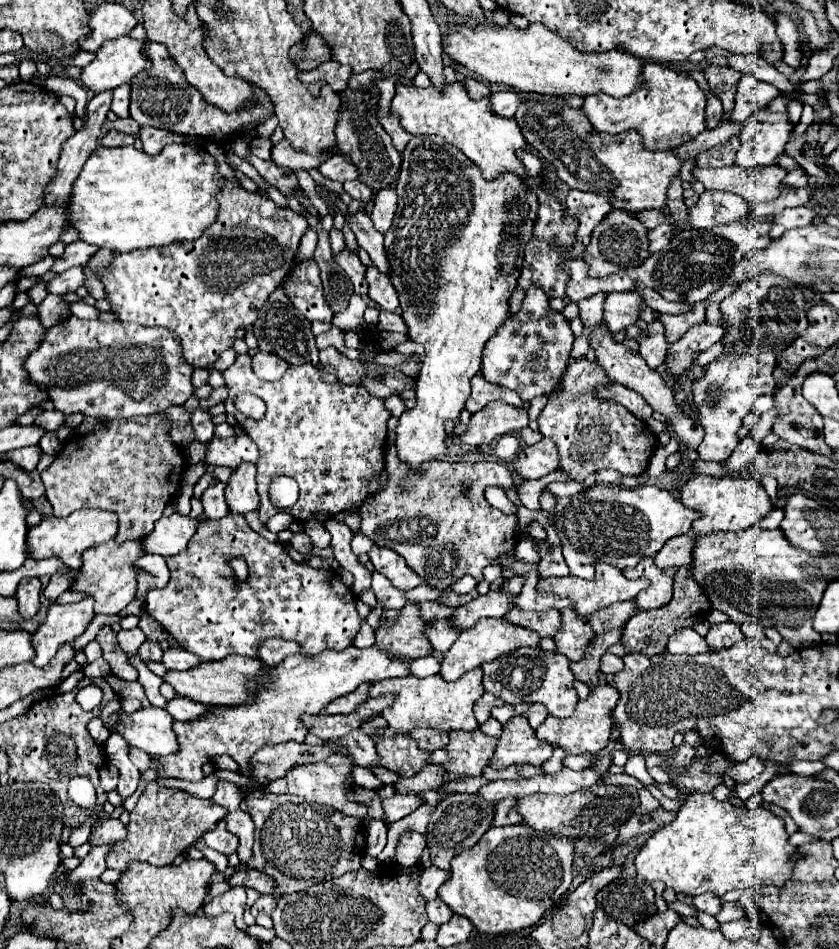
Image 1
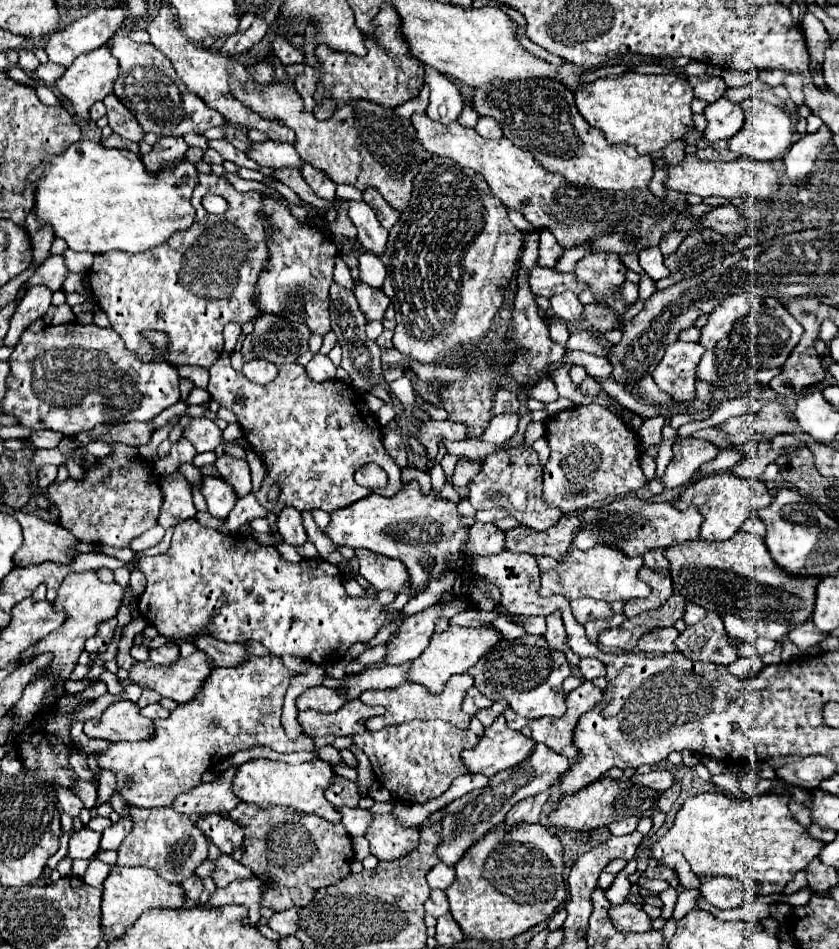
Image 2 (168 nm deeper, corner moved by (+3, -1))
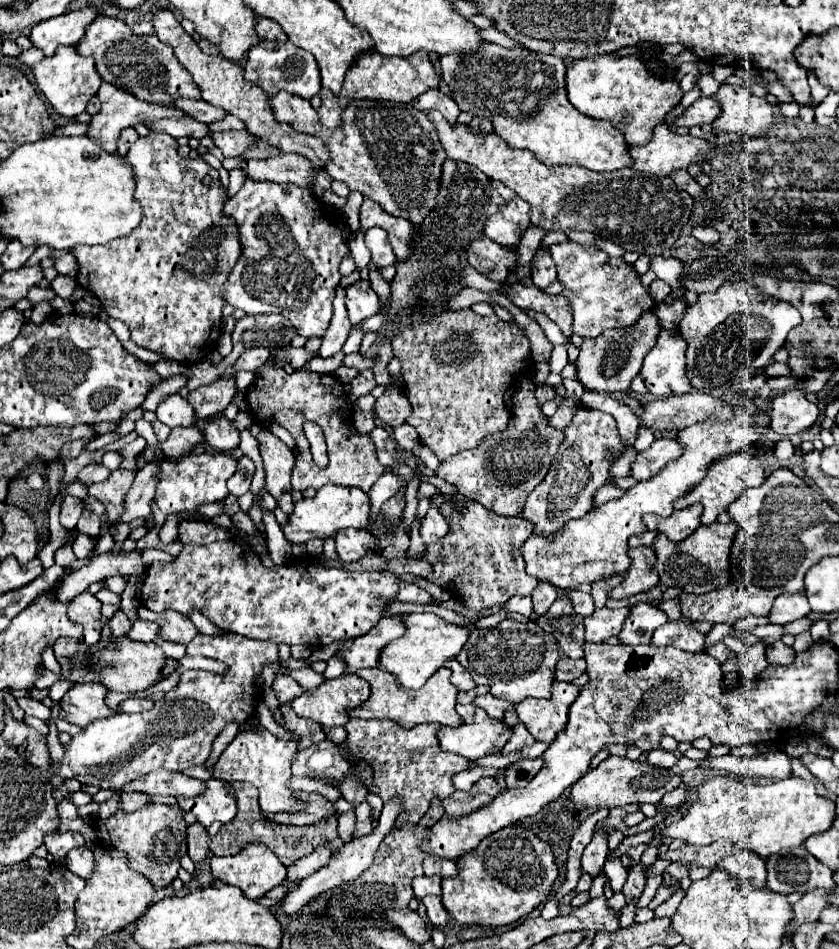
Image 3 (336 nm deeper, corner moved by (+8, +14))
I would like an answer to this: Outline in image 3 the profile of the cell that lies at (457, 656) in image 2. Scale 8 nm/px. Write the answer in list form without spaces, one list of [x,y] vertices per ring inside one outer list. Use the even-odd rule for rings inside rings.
[[[404,613],[402,623],[406,627],[406,633],[384,645],[378,657],[378,665],[384,671],[392,673],[396,681],[406,689],[420,689],[424,681],[444,665],[444,661],[456,657],[470,633],[468,627],[448,623],[434,613]]]

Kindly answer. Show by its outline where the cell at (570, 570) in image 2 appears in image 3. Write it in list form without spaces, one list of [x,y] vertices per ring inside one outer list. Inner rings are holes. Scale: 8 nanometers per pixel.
[[[732,401],[728,405],[734,411],[730,419],[706,419],[702,423],[678,431],[676,441],[682,447],[682,455],[666,463],[648,481],[640,481],[628,491],[624,491],[620,499],[612,499],[600,507],[590,509],[580,519],[568,521],[568,525],[564,525],[564,529],[556,533],[556,541],[540,541],[540,537],[528,537],[528,541],[522,547],[526,573],[536,579],[546,579],[558,589],[572,589],[582,583],[594,583],[614,573],[628,571],[628,537],[646,531],[646,525],[642,523],[644,513],[657,514],[662,518],[670,516],[674,511],[674,499],[686,495],[694,485],[698,485],[698,481],[706,475],[708,467],[716,459],[760,443],[770,423],[768,415],[762,411],[750,415],[742,401]]]

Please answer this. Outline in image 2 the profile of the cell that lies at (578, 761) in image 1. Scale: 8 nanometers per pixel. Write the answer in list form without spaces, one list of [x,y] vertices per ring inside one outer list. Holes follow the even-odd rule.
[[[537,744],[531,758],[527,758],[519,766],[497,772],[497,776],[489,778],[487,786],[477,788],[477,790],[461,796],[461,798],[449,802],[443,808],[443,820],[441,820],[443,830],[441,830],[441,842],[437,846],[439,860],[447,866],[453,866],[473,842],[477,842],[489,830],[503,824],[503,818],[505,818],[505,814],[509,812],[509,808],[513,804],[517,804],[519,800],[523,800],[527,796],[535,796],[539,792],[549,790],[553,784],[557,784],[561,780],[561,776],[571,766],[573,766],[573,762],[569,758],[565,758],[557,752],[551,752],[545,744]]]

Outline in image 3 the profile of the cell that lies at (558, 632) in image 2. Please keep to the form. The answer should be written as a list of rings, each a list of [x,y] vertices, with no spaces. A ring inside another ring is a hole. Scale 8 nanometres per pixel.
[[[540,581],[536,585],[536,589],[532,591],[532,607],[534,611],[540,615],[544,613],[544,609],[548,605],[552,605],[552,601],[558,597],[558,589],[554,585],[550,585],[548,581]]]

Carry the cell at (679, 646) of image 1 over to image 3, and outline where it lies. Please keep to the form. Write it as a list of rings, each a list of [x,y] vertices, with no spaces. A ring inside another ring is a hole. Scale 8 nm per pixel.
[[[634,603],[622,625],[622,631],[618,633],[618,639],[624,645],[650,643],[652,633],[664,623],[668,623],[668,617],[658,607],[648,603]]]

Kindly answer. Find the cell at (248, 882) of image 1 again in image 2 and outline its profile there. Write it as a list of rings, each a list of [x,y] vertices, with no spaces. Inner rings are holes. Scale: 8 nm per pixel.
[[[225,854],[215,864],[217,864],[217,870],[213,872],[213,882],[217,884],[217,888],[225,888],[233,880],[243,880],[253,876],[249,868],[245,868],[243,864],[235,862],[231,856],[225,856]]]

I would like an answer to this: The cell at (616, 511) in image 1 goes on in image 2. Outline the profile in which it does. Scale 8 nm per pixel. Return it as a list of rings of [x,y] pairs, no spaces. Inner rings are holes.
[[[633,494],[617,496],[615,500],[605,502],[599,508],[587,508],[579,516],[581,516],[583,526],[573,536],[571,548],[589,550],[591,546],[607,544],[607,546],[617,548],[619,552],[623,552],[629,558],[643,556],[657,548],[669,548],[675,542],[695,540],[695,538],[699,538],[699,528],[703,522],[703,516],[699,512],[695,512],[693,508],[687,508],[681,512],[669,502],[653,502],[647,498],[633,496]]]

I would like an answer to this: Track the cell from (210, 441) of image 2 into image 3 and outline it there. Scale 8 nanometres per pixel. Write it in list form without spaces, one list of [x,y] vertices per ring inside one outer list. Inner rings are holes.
[[[178,393],[168,395],[156,409],[156,417],[160,423],[172,427],[192,427],[194,425],[194,409],[192,405],[180,397]]]

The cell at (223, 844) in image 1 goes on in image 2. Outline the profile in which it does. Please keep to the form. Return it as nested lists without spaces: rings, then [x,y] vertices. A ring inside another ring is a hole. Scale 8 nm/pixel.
[[[205,814],[197,820],[197,826],[227,856],[243,846],[243,830],[233,820],[225,820],[221,814]]]

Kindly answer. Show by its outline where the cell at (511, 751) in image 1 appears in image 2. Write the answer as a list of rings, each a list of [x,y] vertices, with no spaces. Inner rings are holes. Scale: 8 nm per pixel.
[[[499,714],[497,720],[489,728],[485,728],[485,734],[477,742],[477,746],[465,750],[461,756],[471,772],[479,772],[491,778],[501,770],[521,764],[525,756],[531,756],[533,748],[535,742],[509,728],[505,716]]]

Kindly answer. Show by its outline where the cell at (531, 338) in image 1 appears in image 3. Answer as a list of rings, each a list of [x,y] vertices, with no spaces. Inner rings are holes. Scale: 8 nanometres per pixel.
[[[520,197],[506,201],[494,215],[488,217],[488,221],[484,225],[484,233],[492,241],[496,241],[504,247],[518,245],[522,233],[530,225],[528,209],[530,209],[530,205]]]

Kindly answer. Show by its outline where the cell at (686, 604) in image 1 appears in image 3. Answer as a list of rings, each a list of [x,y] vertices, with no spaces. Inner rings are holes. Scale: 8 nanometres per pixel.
[[[628,607],[622,609],[596,609],[590,617],[584,619],[586,643],[604,643],[608,637],[620,633],[620,625],[626,621]]]

